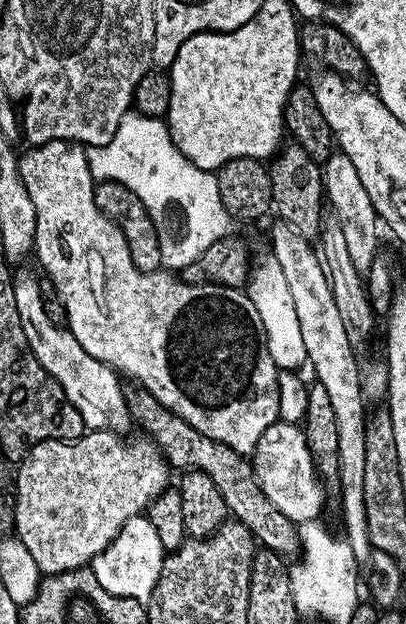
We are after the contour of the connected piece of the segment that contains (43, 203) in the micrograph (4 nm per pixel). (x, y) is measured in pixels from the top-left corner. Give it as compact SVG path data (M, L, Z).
M55 139L49 143L33 146L19 156L20 176L22 185L26 185L26 193L30 193L30 201L34 201L36 210L36 245L34 259L40 262L43 274L58 289L58 297L62 297L62 305L68 314L67 330L98 361L119 373L121 376L129 375L143 390L152 394L161 405L170 413L174 413L186 421L198 433L206 433L214 441L222 445L230 445L238 454L248 457L255 451L262 433L270 429L281 418L280 415L280 378L281 372L274 365L274 357L270 357L270 349L266 345L266 329L262 325L262 317L258 317L258 309L254 309L254 301L241 288L222 287L218 283L183 283L179 274L167 269L153 271L140 271L138 265L130 258L130 249L126 249L126 237L122 237L122 229L114 221L110 221L94 205L94 180L90 173L87 150L81 144L73 143L67 139Z

